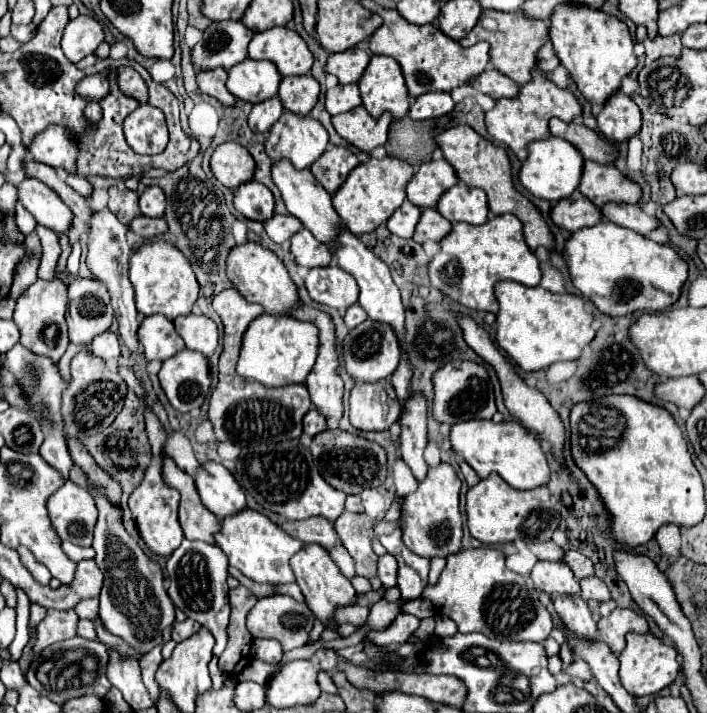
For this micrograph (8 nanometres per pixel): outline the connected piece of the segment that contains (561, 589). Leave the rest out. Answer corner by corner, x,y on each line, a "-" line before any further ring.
540,560
532,574
530,574
534,588
546,594
560,594
560,596
574,596
580,594
578,580
570,572
570,568
562,562
548,562

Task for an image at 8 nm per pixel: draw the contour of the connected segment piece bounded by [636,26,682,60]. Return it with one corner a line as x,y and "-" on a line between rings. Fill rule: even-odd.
638,26
636,28
636,40
640,44
644,44
646,48
646,56
650,60
658,60
662,56
680,56
680,50
682,50
682,42
680,42
680,34
674,34
674,36
656,36
654,40
650,40
646,36
646,28
644,26

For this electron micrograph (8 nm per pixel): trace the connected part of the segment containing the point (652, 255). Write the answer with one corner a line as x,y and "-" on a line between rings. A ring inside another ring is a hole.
612,222
572,232
564,244
562,256
574,288
606,316
626,316
638,310
664,310
678,300
680,288
688,278
688,264
674,248
656,244

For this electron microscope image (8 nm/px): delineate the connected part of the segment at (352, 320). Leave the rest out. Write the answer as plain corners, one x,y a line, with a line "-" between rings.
352,304
352,306
346,310
346,314
344,314
344,322
346,322
348,328
356,328
356,326
362,324
366,318
368,318
366,312
364,312
358,304

